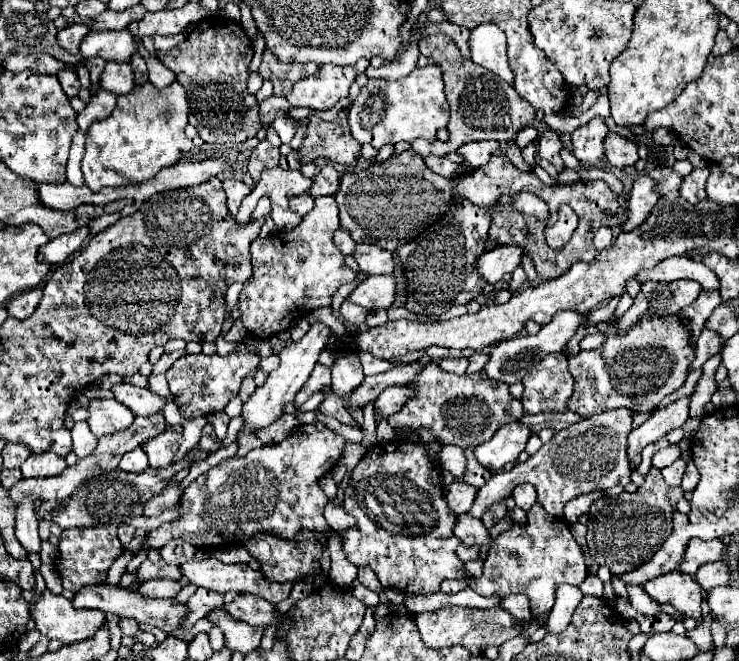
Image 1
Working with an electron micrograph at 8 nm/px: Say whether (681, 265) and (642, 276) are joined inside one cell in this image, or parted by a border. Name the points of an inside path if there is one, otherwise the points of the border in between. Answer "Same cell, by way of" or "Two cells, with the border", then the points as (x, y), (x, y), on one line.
Same cell, by way of (656, 272)

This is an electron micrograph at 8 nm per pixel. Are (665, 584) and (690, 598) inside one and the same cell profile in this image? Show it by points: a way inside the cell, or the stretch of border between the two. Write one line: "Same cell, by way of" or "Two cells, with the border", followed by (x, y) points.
Same cell, by way of (680, 590)

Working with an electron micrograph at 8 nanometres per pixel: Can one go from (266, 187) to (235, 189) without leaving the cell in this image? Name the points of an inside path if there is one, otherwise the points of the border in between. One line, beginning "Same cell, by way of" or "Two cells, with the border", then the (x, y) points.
Two cells, with the border (235, 217), (238, 215), (244, 198), (253, 189)

